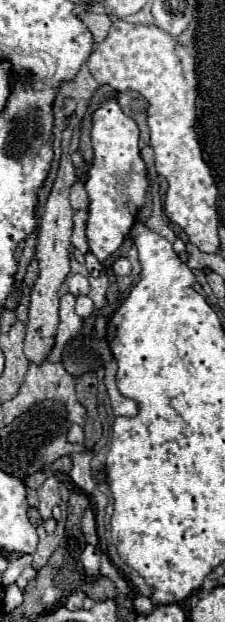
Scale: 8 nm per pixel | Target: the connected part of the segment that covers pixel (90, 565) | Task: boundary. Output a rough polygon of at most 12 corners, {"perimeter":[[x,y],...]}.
{"perimeter":[[91,544],[85,546],[81,562],[87,578],[99,572],[99,552]]}

